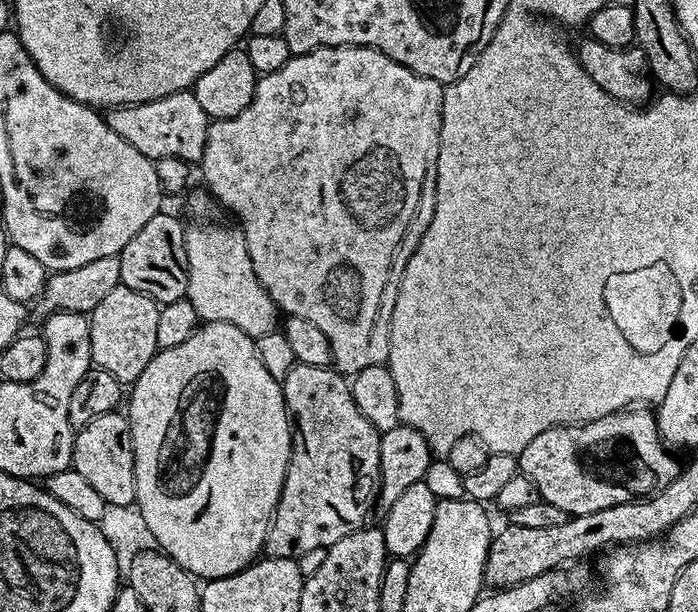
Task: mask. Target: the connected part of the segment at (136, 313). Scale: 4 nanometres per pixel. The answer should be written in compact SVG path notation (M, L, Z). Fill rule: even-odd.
M123 286L110 290L110 294L106 294L106 298L102 298L102 302L98 302L88 316L93 365L110 370L121 385L128 386L135 382L156 357L160 309L160 304L137 290Z

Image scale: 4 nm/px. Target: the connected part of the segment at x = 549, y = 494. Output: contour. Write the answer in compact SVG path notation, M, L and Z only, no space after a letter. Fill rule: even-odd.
M629 406L585 424L542 430L518 454L519 471L534 482L544 502L572 516L657 496L674 482L682 468L660 438L655 411L646 409Z

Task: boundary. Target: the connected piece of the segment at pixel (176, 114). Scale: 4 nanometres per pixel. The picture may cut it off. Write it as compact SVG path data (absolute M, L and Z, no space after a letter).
M195 91L175 92L145 104L123 104L121 108L111 109L106 119L118 138L126 138L138 154L146 154L146 158L154 162L162 158L198 162L204 157L210 118L206 110L202 110Z

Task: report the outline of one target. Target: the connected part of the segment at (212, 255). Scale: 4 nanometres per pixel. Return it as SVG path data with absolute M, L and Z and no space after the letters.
M196 222L196 225L193 228L189 227L184 234L189 272L187 300L192 303L201 321L230 322L230 326L238 326L238 330L242 330L253 338L267 332L277 331L276 303L272 301L270 294L258 282L258 278L254 274L254 266L250 262L250 254L244 245L243 235L235 227L233 227L234 229L223 228L220 224L208 223L212 222Z

